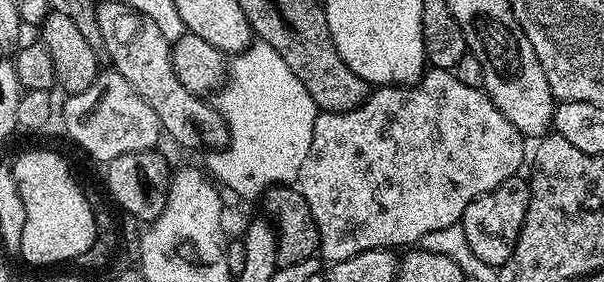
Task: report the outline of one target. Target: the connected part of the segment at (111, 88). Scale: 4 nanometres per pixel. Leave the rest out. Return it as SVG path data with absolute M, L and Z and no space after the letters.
M103 69L96 80L92 80L92 84L84 88L84 92L76 92L65 100L67 102L60 106L60 114L62 110L62 122L66 125L67 136L99 164L116 160L116 156L155 149L159 145L158 137L163 137L164 131L156 112L152 112L152 104L148 104L148 100L144 100L144 96L140 96L140 92L136 92L136 88L132 88L132 84L128 84L128 80L124 80L124 76L120 76L116 69Z

